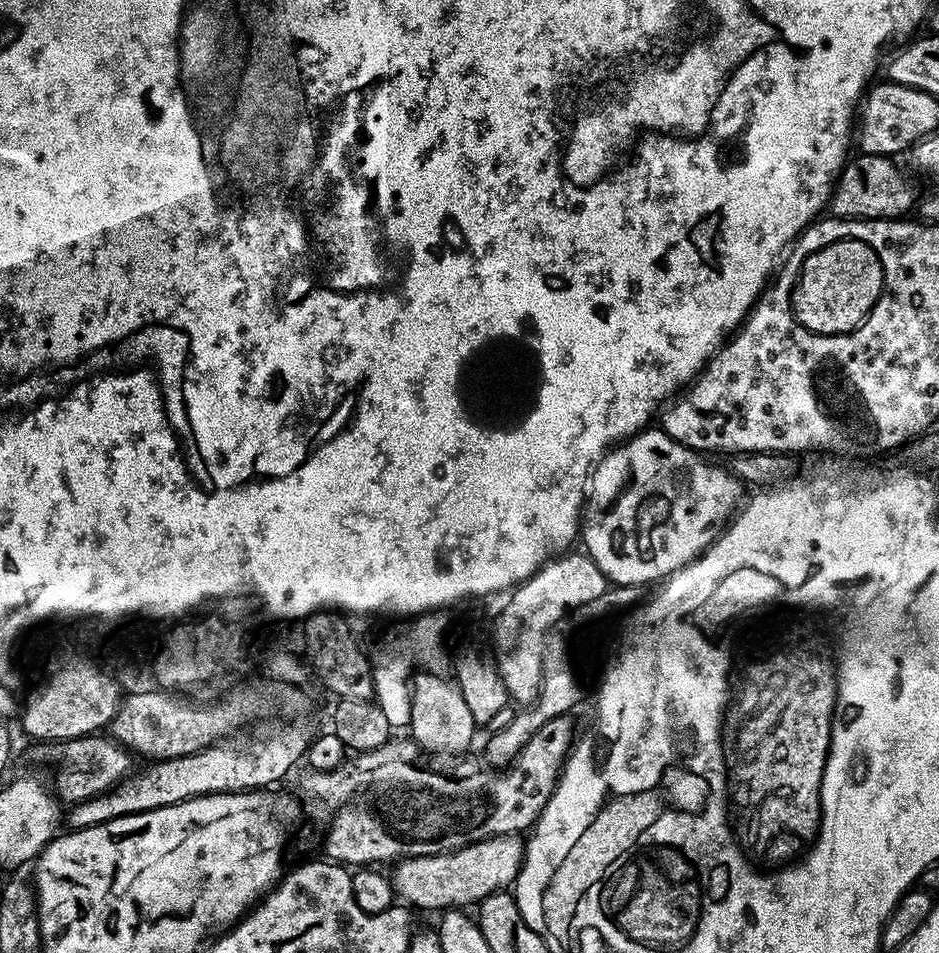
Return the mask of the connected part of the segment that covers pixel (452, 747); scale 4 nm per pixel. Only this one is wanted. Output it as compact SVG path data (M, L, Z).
M444 674L415 677L412 685L412 709L410 710L410 736L425 753L437 752L440 756L456 758L472 744L478 732L478 726L470 714L470 706L466 706L466 698L462 694L459 683L455 679L447 680Z

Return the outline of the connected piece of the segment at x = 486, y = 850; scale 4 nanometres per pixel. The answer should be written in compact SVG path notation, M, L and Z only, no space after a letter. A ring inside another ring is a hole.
M519 835L495 836L468 844L457 852L437 856L410 856L395 865L390 872L395 895L405 905L416 908L460 910L464 904L479 905L490 894L503 892L515 885L520 865L524 863L525 841ZM416 907L416 908L415 908Z

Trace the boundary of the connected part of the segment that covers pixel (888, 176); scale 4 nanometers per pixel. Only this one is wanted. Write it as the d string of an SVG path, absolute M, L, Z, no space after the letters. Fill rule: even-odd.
M863 154L849 159L834 185L834 195L830 200L831 215L846 220L894 220L913 211L918 195L910 185L904 181L904 172L896 165L897 161L890 156L866 156Z

